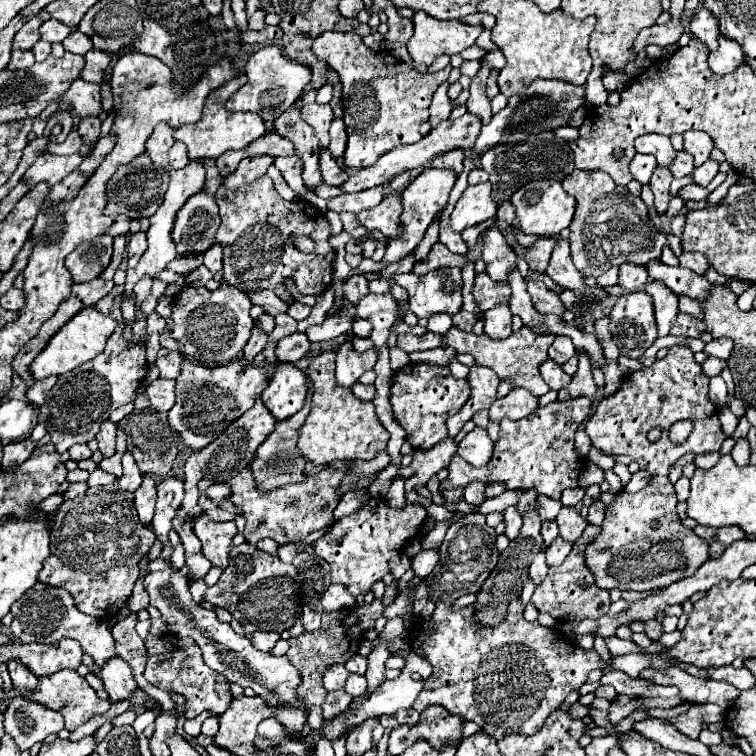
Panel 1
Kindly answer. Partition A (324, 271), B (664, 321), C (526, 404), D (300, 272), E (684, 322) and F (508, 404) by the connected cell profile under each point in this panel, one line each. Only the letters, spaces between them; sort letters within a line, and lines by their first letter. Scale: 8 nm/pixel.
A D
B
C F
E

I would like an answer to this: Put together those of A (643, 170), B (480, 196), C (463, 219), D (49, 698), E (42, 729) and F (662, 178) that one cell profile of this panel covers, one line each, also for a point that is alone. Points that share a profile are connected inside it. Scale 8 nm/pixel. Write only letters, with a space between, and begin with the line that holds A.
A
B C
D
E
F

